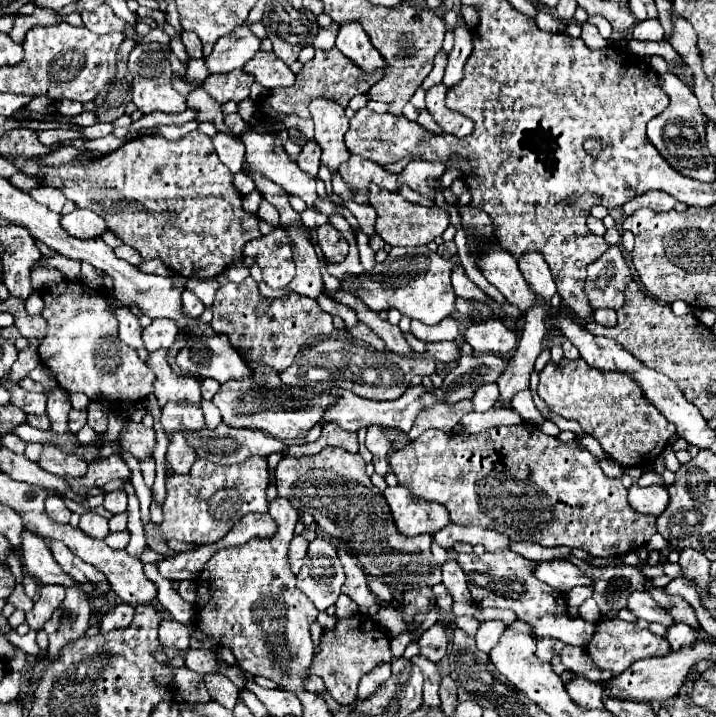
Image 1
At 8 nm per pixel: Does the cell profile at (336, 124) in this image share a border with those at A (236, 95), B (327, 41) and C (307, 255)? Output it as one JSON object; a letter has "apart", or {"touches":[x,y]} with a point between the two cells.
{"A":"apart","B":"apart","C":"apart"}

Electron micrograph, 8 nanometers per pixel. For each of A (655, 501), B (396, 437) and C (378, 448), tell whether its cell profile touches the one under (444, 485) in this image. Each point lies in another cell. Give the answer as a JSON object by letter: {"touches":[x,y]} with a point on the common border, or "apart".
{"A":{"touches":[637,510]},"B":{"touches":[404,447]},"C":{"touches":[388,460]}}

